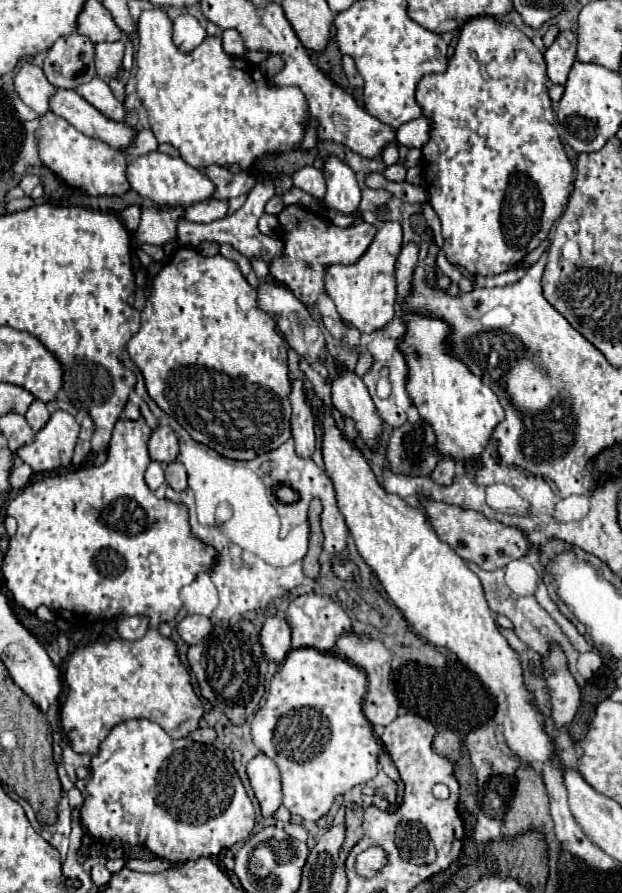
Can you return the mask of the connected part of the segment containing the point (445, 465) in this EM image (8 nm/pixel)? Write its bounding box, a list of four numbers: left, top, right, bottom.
[431,457,455,485]

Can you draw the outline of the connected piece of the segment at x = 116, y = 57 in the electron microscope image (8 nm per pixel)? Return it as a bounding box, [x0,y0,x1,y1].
[95,41,125,77]

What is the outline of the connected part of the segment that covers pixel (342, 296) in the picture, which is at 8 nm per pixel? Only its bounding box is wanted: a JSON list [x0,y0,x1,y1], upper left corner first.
[325,208,403,333]

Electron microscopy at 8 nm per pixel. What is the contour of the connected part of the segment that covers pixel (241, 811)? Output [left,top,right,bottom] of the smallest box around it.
[81,719,255,863]

